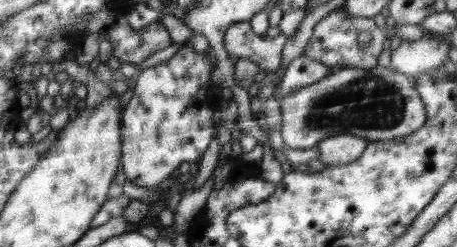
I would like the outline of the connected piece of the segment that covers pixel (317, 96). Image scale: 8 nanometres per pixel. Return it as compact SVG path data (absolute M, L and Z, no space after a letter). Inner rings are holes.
M376 65L371 69L333 70L329 76L301 88L280 104L281 137L289 148L311 148L321 140L349 135L367 140L398 141L420 131L427 122L427 109L416 88L415 78L391 68Z

